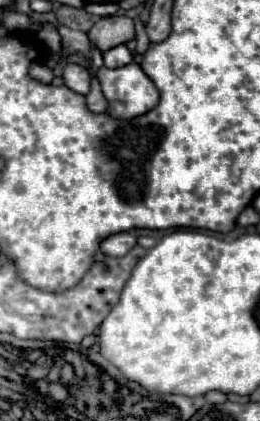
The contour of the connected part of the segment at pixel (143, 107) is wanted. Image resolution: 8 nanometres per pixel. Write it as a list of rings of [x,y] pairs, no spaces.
[[[131,62],[121,68],[99,68],[97,78],[109,100],[107,114],[117,118],[135,118],[149,112],[159,102],[159,90],[139,64]]]

